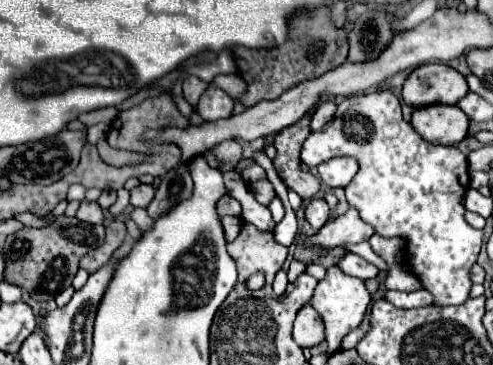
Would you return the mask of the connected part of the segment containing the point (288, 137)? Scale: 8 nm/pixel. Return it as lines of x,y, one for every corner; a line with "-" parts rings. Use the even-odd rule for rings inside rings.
311,113
305,115
303,129
283,129
281,133
275,135
277,155
273,159
273,167
283,185
299,193
303,199
311,199
319,191
319,181
315,179
315,175
301,169
301,159
299,159
301,145
311,133
309,121

